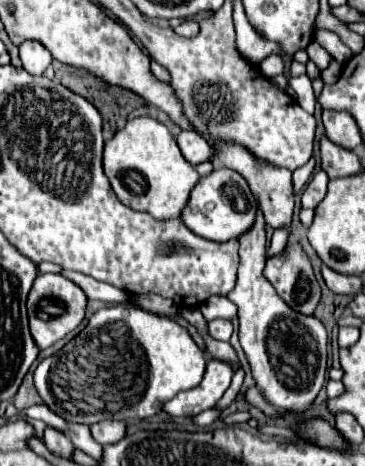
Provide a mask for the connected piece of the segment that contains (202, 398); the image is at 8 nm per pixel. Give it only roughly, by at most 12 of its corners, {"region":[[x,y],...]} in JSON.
{"region":[[209,361],[203,381],[163,403],[173,417],[211,409],[231,385],[233,371]]}

